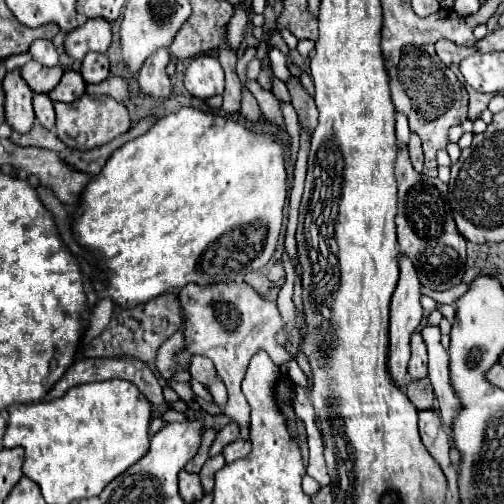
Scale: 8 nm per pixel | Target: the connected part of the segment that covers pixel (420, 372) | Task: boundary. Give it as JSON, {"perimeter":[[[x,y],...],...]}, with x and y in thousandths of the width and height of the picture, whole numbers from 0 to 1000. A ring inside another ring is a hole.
{"perimeter":[[[819,659],[815,667],[815,714],[812,714],[812,746],[819,754],[847,746],[847,690],[839,683],[839,667]]]}

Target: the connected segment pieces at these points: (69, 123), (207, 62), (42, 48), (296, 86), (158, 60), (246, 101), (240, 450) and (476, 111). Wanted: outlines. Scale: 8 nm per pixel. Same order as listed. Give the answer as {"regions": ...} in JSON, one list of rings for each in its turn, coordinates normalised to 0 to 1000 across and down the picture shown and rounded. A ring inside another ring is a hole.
{"regions":[[[[169,187],[141,206],[113,202],[109,226],[113,226],[113,274],[145,298],[181,298],[188,290],[204,290],[220,282],[224,274],[248,266],[260,250],[252,214],[240,202],[212,194],[212,190],[173,190]]],[[[391,111],[375,123],[367,143],[367,175],[387,194],[419,194],[442,187],[442,139],[431,115]]],[[[69,79],[62,87],[58,103],[62,103],[65,119],[81,123],[85,131],[97,131],[101,135],[101,131],[117,127],[117,107],[113,107],[113,99],[109,99],[109,91],[105,91],[101,79]]],[[[577,155],[573,167],[569,167],[569,175],[573,175],[573,183],[577,183],[577,206],[581,206],[581,214],[585,214],[589,226],[593,226],[593,246],[597,246],[597,254],[605,254],[605,258],[613,262],[613,270],[617,270],[621,254],[629,250],[629,214],[625,214],[625,206],[621,206],[621,194],[597,175],[597,167],[593,167],[589,155]]],[[[323,95],[323,103],[308,103],[300,119],[292,119],[288,135],[276,143],[272,163],[284,187],[292,187],[304,198],[331,198],[343,187],[339,159],[327,143],[327,131],[335,127],[335,99]]],[[[482,175],[482,214],[478,214],[478,226],[494,238],[494,242],[502,242],[502,246],[510,246],[514,238],[514,210],[510,210],[510,202],[506,202],[506,194],[502,194],[502,187],[490,179],[490,175]]],[[[474,869],[458,881],[450,881],[450,889],[442,893],[442,905],[446,905],[450,917],[462,917],[462,913],[474,913],[474,909],[486,909],[494,897],[498,897],[498,877]]],[[[927,175],[931,183],[931,234],[942,242],[946,234],[954,234],[954,222],[966,214],[970,202],[950,202],[950,187],[938,175]]]]}

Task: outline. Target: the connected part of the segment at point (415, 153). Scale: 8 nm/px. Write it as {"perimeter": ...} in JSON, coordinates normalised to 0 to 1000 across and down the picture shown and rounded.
{"perimeter":[[[815,266],[815,282],[812,282],[812,313],[815,313],[823,341],[835,341],[839,337],[839,298],[835,298],[831,274],[823,274],[819,266]]]}

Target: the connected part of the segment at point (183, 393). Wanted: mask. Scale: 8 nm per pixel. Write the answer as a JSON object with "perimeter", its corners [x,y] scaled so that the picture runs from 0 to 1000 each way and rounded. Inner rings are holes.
{"perimeter":[[[335,754],[335,766],[355,782],[355,790],[363,790],[363,794],[383,794],[387,786],[383,786],[383,774],[379,774],[379,766],[375,762],[367,762],[367,758],[347,758],[347,754]]]}

